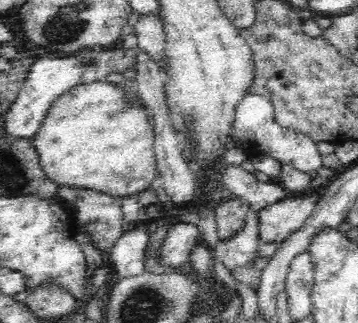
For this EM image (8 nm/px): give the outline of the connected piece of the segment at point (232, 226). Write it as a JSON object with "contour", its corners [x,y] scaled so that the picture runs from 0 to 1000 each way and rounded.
{"contour":[[[668,610],[598,647],[612,749],[654,737],[687,700],[687,659],[698,644]]]}

